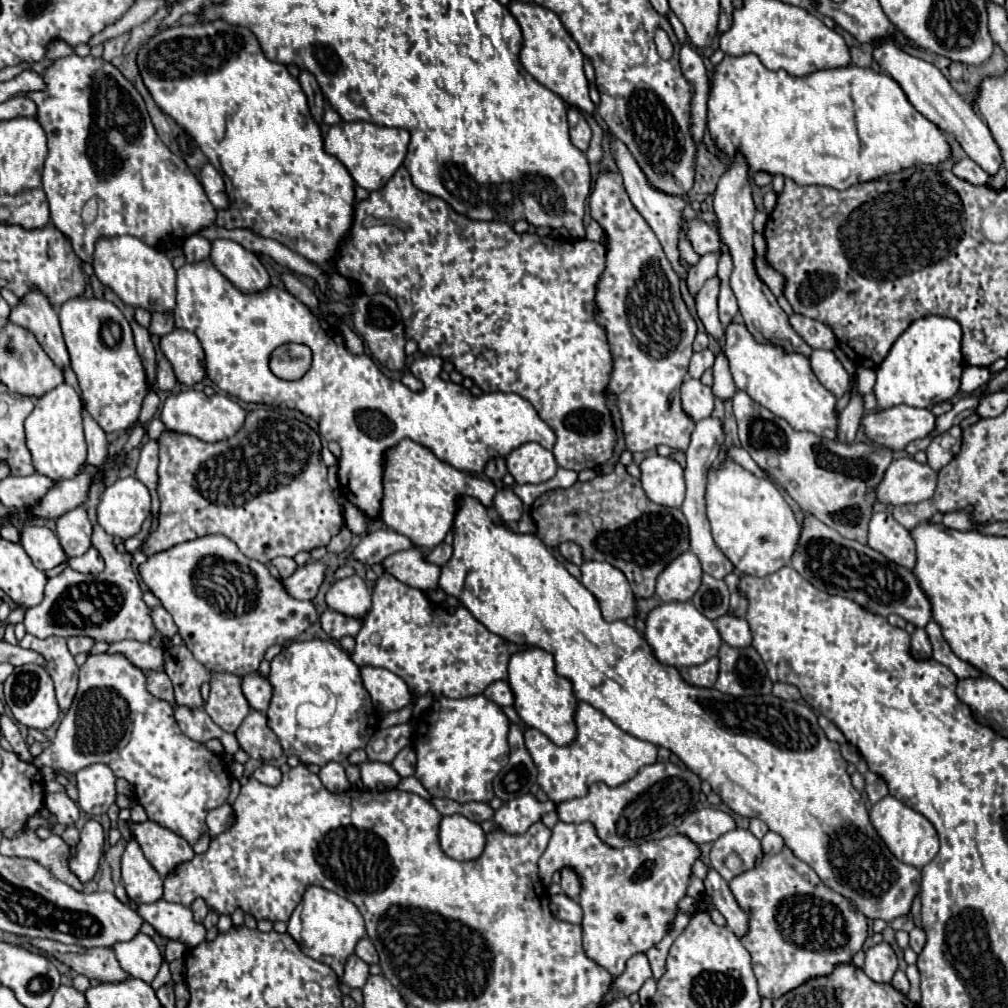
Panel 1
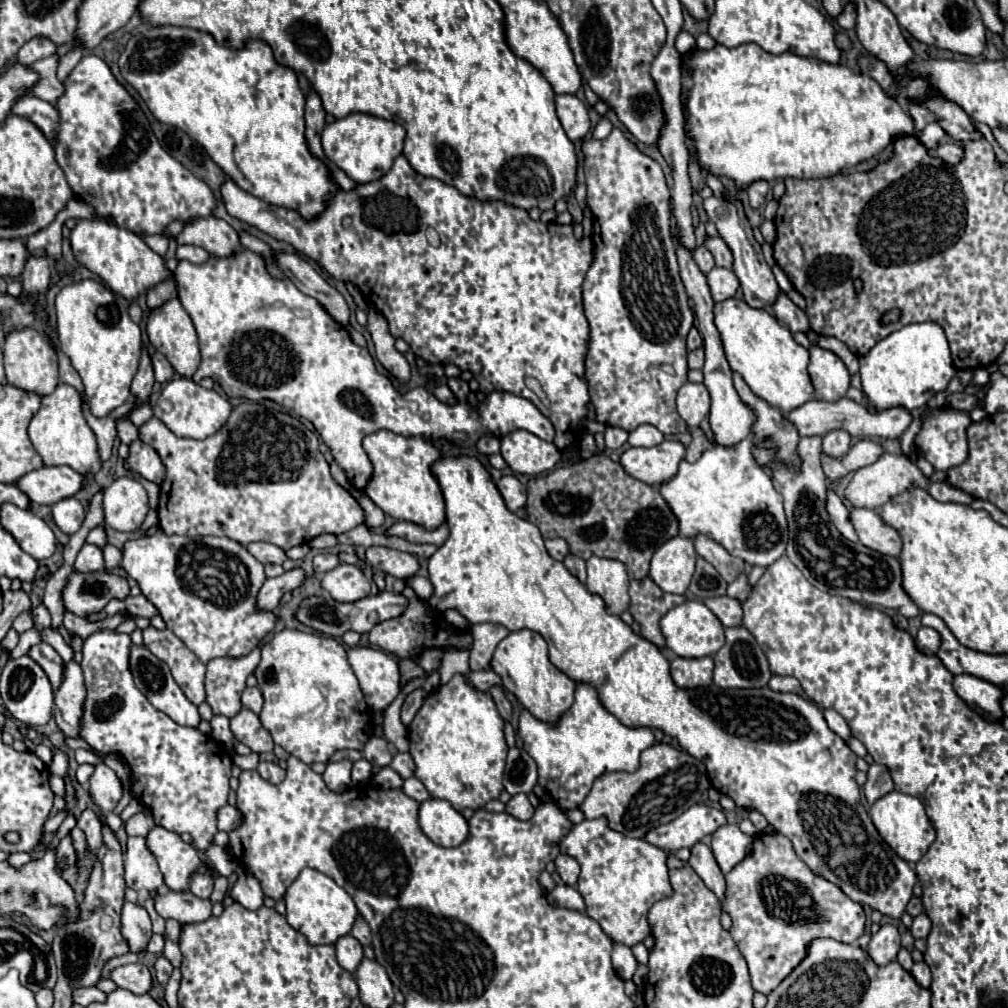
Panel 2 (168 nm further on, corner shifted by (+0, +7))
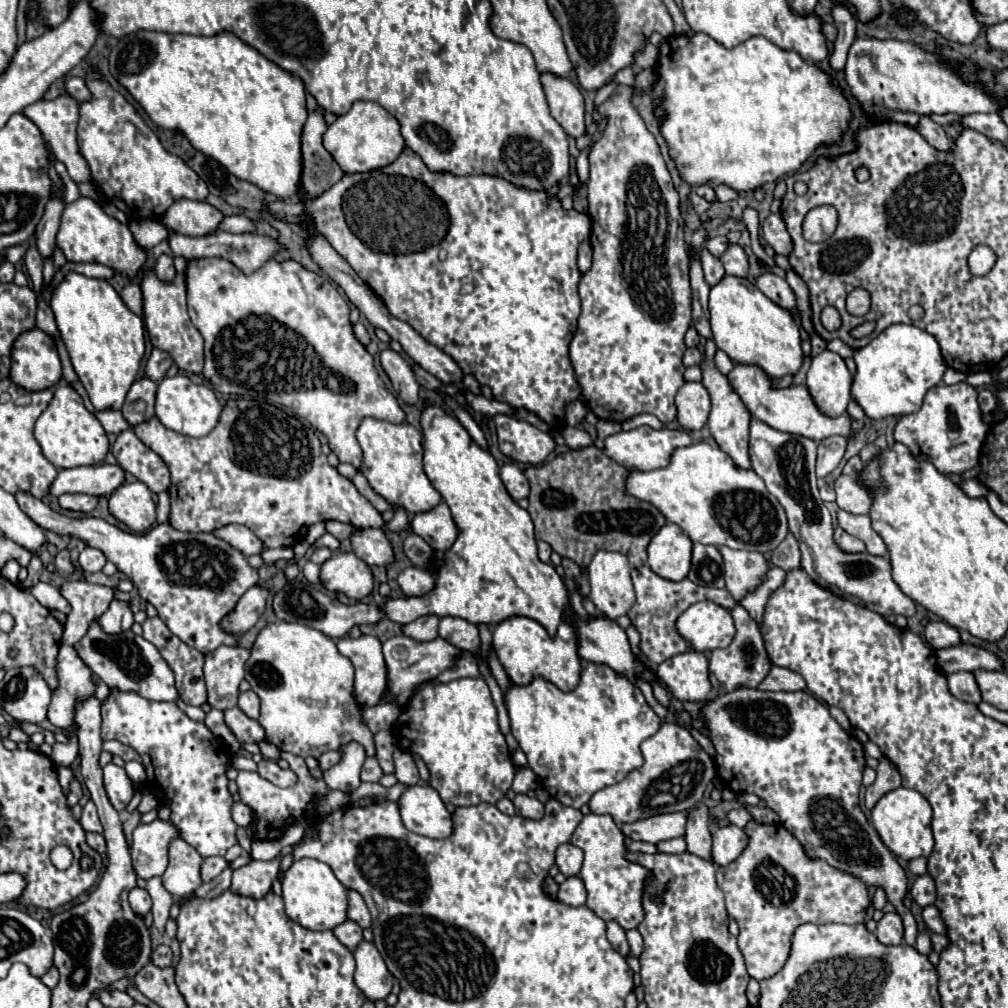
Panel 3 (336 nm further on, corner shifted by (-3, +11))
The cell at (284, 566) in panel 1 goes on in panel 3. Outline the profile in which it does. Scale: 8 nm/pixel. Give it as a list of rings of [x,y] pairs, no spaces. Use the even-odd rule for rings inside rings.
[[[226,524],[222,528],[216,528],[212,532],[216,538],[228,542],[232,548],[240,550],[244,556],[252,556],[252,554],[260,554],[262,552],[262,544],[256,538],[254,532],[250,532],[246,526],[240,524]]]

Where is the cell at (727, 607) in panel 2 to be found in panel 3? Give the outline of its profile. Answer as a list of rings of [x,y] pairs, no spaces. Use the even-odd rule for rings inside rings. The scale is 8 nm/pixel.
[[[646,564],[632,570],[632,582],[634,582],[634,590],[636,590],[636,604],[630,608],[628,618],[632,620],[632,626],[640,632],[642,654],[652,664],[662,664],[664,660],[668,660],[676,654],[692,650],[688,640],[684,640],[676,630],[676,620],[688,606],[692,606],[694,602],[700,602],[700,600],[712,600],[728,610],[732,610],[736,606],[736,600],[732,600],[728,590],[720,590],[720,588],[712,588],[712,586],[698,586],[698,584],[690,582],[688,578],[684,578],[680,582],[672,582],[672,580],[666,580],[666,578],[654,574],[650,570],[650,566],[646,566]]]

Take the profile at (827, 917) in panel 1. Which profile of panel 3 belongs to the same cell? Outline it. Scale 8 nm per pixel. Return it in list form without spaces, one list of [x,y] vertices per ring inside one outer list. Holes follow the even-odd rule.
[[[750,820],[744,828],[748,834],[748,846],[744,852],[726,868],[718,868],[718,886],[726,894],[726,910],[728,916],[734,918],[740,926],[738,946],[744,954],[748,974],[756,980],[764,980],[768,976],[774,976],[788,958],[788,948],[792,940],[792,932],[804,924],[828,924],[828,922],[840,922],[840,924],[860,924],[864,922],[866,908],[870,904],[868,888],[866,884],[856,878],[854,874],[842,872],[838,868],[832,868],[826,860],[820,858],[808,858],[800,842],[782,826],[782,824],[760,824],[756,820]]]

